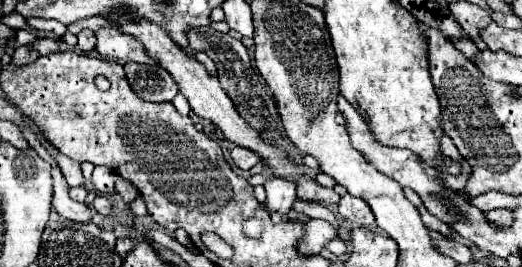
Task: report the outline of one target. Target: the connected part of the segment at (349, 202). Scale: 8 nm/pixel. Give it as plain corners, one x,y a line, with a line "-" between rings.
346,193
346,195
340,199
340,203
338,203
338,213
340,213
346,221
354,223
356,227
370,227
370,225
374,225
374,213
372,213
372,209
370,209
362,199
352,197
350,193

